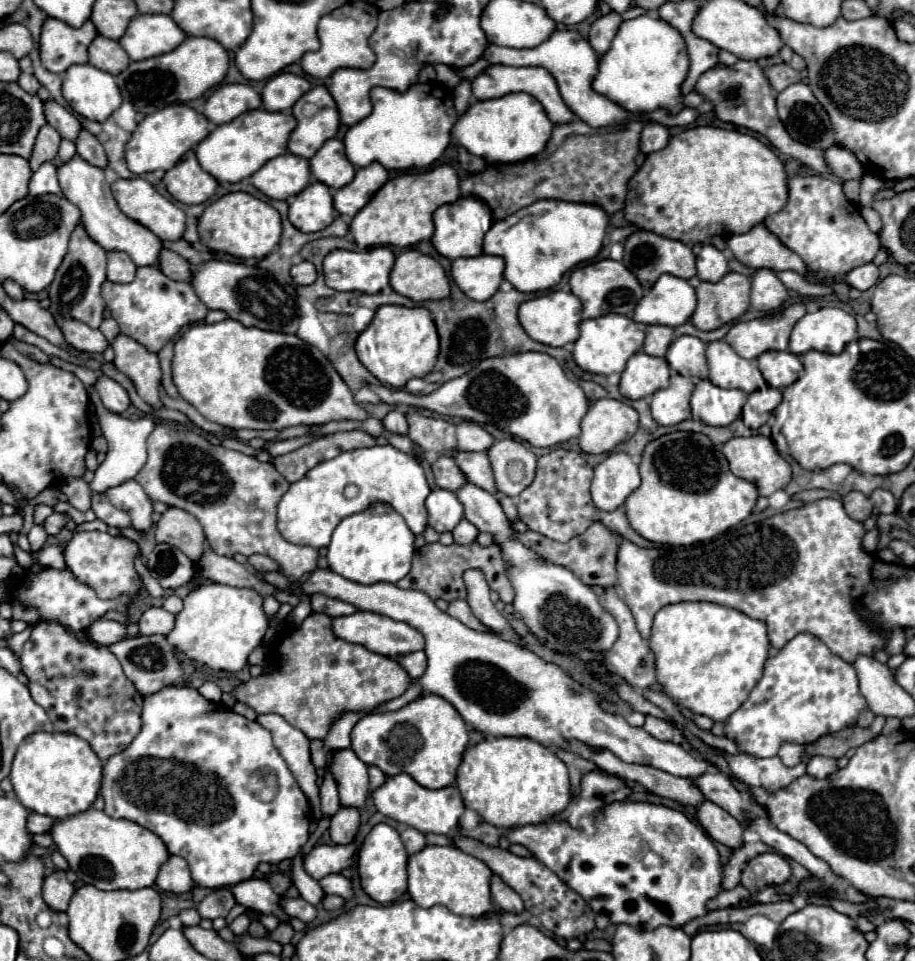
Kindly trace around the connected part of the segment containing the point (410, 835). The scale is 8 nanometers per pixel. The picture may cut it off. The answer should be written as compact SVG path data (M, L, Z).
M406 828L400 836L402 836L402 842L404 842L408 854L416 854L416 852L420 852L426 846L424 834L418 832L418 830L414 830L414 828Z

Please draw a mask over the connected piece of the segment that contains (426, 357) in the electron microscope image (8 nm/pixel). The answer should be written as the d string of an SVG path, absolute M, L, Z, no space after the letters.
M380 306L374 314L370 326L360 332L356 340L358 360L384 384L392 388L404 388L410 378L426 376L438 358L438 332L432 322L432 316L426 308L414 306Z

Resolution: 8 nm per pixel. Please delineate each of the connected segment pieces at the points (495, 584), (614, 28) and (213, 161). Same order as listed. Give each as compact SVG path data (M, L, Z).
M440 542L426 544L420 550L416 550L414 560L412 560L412 570L408 572L408 576L404 576L400 582L396 582L396 586L420 590L420 592L428 594L432 600L438 600L438 598L442 598L446 602L466 600L466 584L462 580L462 574L468 568L478 568L484 574L490 590L498 592L500 600L504 604L512 602L512 586L508 584L508 578L506 578L506 564L504 564L504 560L500 556L500 548L496 544L492 544L488 548L482 548L478 542L472 546L460 546L460 544L442 546Z
M618 12L604 14L604 16L600 16L600 18L592 24L588 40L590 40L590 46L596 50L598 56L602 56L604 52L608 52L610 42L612 42L612 38L616 36L620 24L622 24L622 16L620 16Z
M252 110L246 114L240 114L228 124L218 126L214 132L210 132L198 146L196 146L196 158L200 166L212 174L220 182L240 182L252 172L260 170L272 156L280 156L288 152L288 136L296 128L296 118L290 112L264 112L264 110Z

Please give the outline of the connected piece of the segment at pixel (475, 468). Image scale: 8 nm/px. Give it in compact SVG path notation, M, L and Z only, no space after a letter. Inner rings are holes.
M456 452L454 460L472 484L490 494L498 494L494 472L486 452Z

